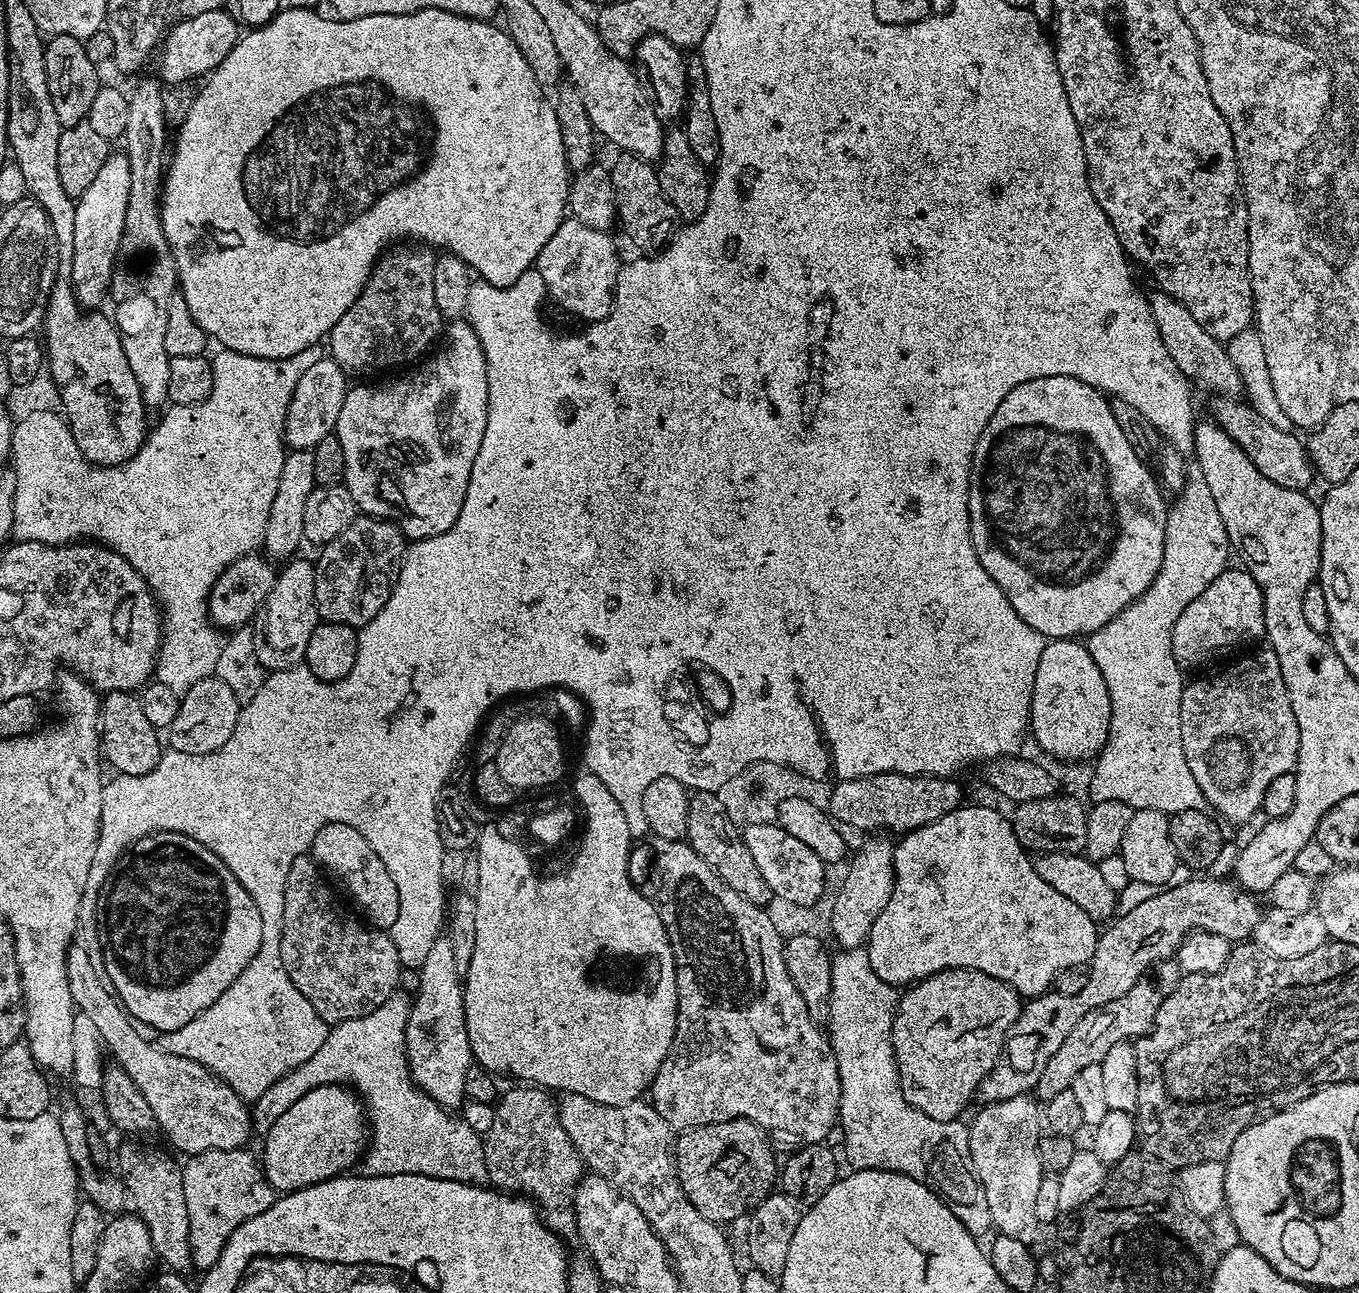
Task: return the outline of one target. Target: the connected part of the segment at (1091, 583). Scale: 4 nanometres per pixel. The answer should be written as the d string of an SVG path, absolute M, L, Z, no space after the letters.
M1051 376L1022 382L1014 386L1006 398L1002 398L1002 406L994 410L994 418L986 422L986 430L982 430L982 438L978 438L978 446L972 455L972 481L968 491L970 534L974 550L986 574L990 574L990 578L1002 586L1006 598L1010 598L1010 606L1014 606L1022 620L1028 626L1034 626L1034 630L1038 630L1045 638L1089 637L1092 632L1106 626L1126 606L1133 604L1154 582L1162 566L1169 505L1164 504L1165 493L1153 469L1148 467L1145 461L1138 458L1138 454L1134 454L1130 442L1126 442L1126 434L1122 434L1122 426L1118 426L1112 413L1109 397L1086 382L1078 382L1078 378Z

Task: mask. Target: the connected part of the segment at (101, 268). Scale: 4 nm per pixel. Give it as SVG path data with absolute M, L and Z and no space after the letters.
M113 151L106 162L102 162L102 170L98 170L98 178L90 182L86 194L76 200L74 210L74 254L70 265L70 279L72 293L85 310L100 306L112 284L116 255L119 257L122 252L129 202L130 162L123 151Z

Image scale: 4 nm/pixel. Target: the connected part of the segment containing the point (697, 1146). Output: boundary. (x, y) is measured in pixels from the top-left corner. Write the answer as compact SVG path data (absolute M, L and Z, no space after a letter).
M727 1120L681 1131L674 1140L676 1172L694 1210L721 1226L739 1216L747 1217L777 1183L778 1160L776 1164L771 1147L764 1129L749 1120Z

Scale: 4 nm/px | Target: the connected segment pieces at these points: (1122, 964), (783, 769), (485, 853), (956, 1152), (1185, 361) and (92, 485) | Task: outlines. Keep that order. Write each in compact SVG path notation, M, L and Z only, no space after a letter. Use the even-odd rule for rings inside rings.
M1194 876L1185 884L1174 886L1174 888L1167 889L1166 892L1147 899L1146 902L1139 903L1129 912L1119 913L1105 927L1109 928L1105 932L1103 929L1097 935L1096 949L1086 968L1088 973L1086 986L1082 986L1082 990L1078 990L1078 994L1062 994L1055 990L1049 990L1043 996L1029 999L1021 1007L1020 1016L1014 1022L1010 1033L1010 1042L1005 1043L1000 1059L992 1067L990 1074L986 1074L986 1078L982 1078L982 1082L978 1086L976 1096L980 1100L979 1103L986 1105L994 1102L1006 1102L1006 1098L1029 1095L1035 1089L1036 1083L1042 1078L1042 1070L1046 1070L1046 1066L1050 1066L1050 1058L1054 1058L1054 1053L1062 1047L1062 1042L1066 1042L1070 1030L1074 1030L1074 1026L1078 1026L1078 1022L1082 1022L1082 1018L1086 1018L1086 1014L1090 1014L1090 1010L1098 1010L1098 1006L1106 1006L1106 1002L1114 1002L1114 998L1122 998L1122 994L1126 994L1126 990L1130 990L1130 986L1137 984L1143 976L1147 976L1155 964L1173 959L1180 944L1192 932L1208 931L1210 934L1221 935L1222 938L1231 942L1247 941L1258 926L1262 915L1262 907L1260 908L1259 902L1256 900L1259 899L1255 895L1245 891L1233 881Z
M759 760L748 764L746 770L740 771L729 781L724 782L722 786L715 789L715 794L728 820L734 825L744 827L775 823L779 804L788 798L806 798L817 808L827 811L830 806L832 785L833 783L827 779L812 779L780 763Z
M587 770L581 772L581 776L576 780L576 800L582 807L584 807L584 816L582 812L584 837L580 840L580 849L577 850L576 857L572 860L572 865L570 865L565 872L560 872L557 876L539 876L539 874L532 869L532 860L528 857L528 852L522 845L515 844L515 842L508 836L503 836L503 834L500 833L492 824L485 823L480 829L480 836L476 839L476 846L474 849L474 855L476 855L476 865L474 865L474 871L476 873L476 886L474 889L474 895L476 898L476 917L474 918L474 954L470 957L470 970L463 973L462 976L462 983L464 986L464 1013L466 1014L466 1034L470 1038L473 1061L490 1073L499 1074L501 1077L503 1077L502 1075L513 1076L513 1078L516 1079L513 1081L527 1082L529 1085L543 1088L545 1090L551 1090L556 1094L573 1092L574 1094L582 1094L582 1098L590 1098L590 1102L602 1102L606 1106L622 1106L623 1104L628 1104L632 1100L641 1099L641 1097L645 1095L646 1090L651 1089L652 1080L658 1074L658 1070L662 1066L662 1062L666 1058L666 1054L670 1050L670 1046L673 1044L674 1030L676 1029L677 1022L676 967L674 966L672 943L668 941L668 935L666 934L664 923L660 917L659 907L657 907L653 901L651 904L651 902L648 901L634 885L632 885L632 880L628 877L628 855L632 852L634 838L630 834L630 826L626 826L626 814L622 814L622 806L618 806L618 798L614 798L614 794L610 790L606 790L606 782L602 782L602 778L598 778L594 773ZM606 958L627 958L627 960L636 960L636 965L642 966L641 981L638 982L637 986L634 986L634 990L630 990L629 993L618 993L615 992L615 990L600 988L599 985L593 985L591 981L587 981L587 971L589 970L590 965L602 962Z
M867 947L846 948L839 953L831 961L832 970L832 989L828 996L828 1020L826 1023L826 1032L832 1042L832 1052L836 1055L838 1062L838 1078L840 1079L840 1115L838 1117L839 1131L844 1131L844 1156L852 1163L853 1169L873 1168L874 1170L886 1170L887 1172L901 1172L910 1178L914 1178L918 1182L922 1182L930 1190L934 1190L943 1200L950 1206L950 1210L954 1210L954 1214L958 1218L958 1222L962 1222L962 1226L966 1226L968 1233L977 1238L984 1238L987 1232L993 1231L992 1219L990 1218L990 1206L986 1202L986 1194L980 1185L980 1179L976 1177L976 1171L972 1165L970 1158L970 1142L968 1141L967 1123L960 1120L935 1120L926 1114L922 1114L922 1110L918 1110L914 1106L910 1106L904 1101L904 1095L900 1089L900 1079L898 1078L898 1070L896 1069L896 1055L894 1054L894 1046L892 1045L892 1018L896 1011L896 1001L898 992L895 987L886 982L882 982L882 978L878 978L878 974L874 974L874 966L870 966L870 958L868 957Z
M1159 290L1151 293L1148 305L1154 318L1154 326L1158 326L1158 334L1162 334L1162 342L1166 342L1166 350L1170 350L1170 358L1174 358L1174 366L1182 370L1182 374L1193 385L1202 384L1224 398L1236 398L1244 392L1242 378L1230 360L1230 354L1221 341L1216 340L1206 331L1173 296Z
M320 344L310 346L306 350L298 350L290 358L254 358L250 354L238 354L227 350L217 351L217 356L211 357L212 369L214 370L214 390L202 402L182 406L172 404L167 409L168 413L160 420L160 425L151 431L146 443L140 449L139 454L132 460L127 460L123 466L117 470L115 468L102 468L98 464L90 463L78 450L78 446L72 437L71 427L63 415L56 412L47 412L40 408L37 412L28 412L21 420L15 421L12 430L12 450L10 453L11 467L16 469L16 489L14 490L14 526L12 536L17 541L29 540L30 542L42 542L43 544L71 544L73 542L99 542L105 548L112 548L142 578L148 583L148 589L152 591L157 604L160 605L162 613L162 635L160 638L160 655L156 661L156 671L154 680L163 685L170 686L170 689L184 693L194 686L194 682L202 682L206 677L213 675L218 666L218 658L222 654L222 646L225 637L221 629L215 627L208 614L208 596L212 593L212 587L216 584L216 579L224 569L228 568L238 558L249 555L252 548L261 543L264 539L266 530L266 518L270 514L270 502L274 502L274 490L278 486L278 474L282 474L282 462L286 455L286 445L284 442L284 423L286 414L290 406L290 398L294 394L294 386L298 386L298 378L314 366L314 362L325 359L326 352Z

